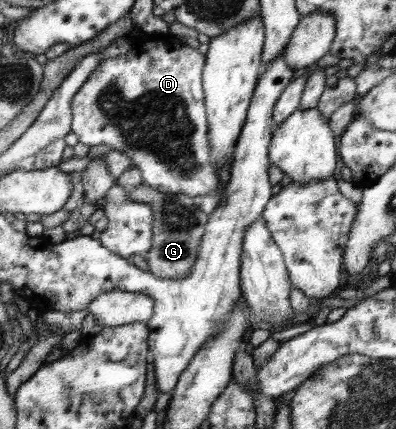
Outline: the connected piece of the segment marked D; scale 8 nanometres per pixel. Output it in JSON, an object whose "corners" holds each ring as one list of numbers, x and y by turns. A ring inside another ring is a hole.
{"corners":[[148,37,148,44,150,48,148,50,142,50,137,46,132,48,126,54,120,54,116,57,106,58,102,61,102,64,88,76,86,82,80,87,80,90,74,95,71,100,72,120,71,129,74,134,77,134,81,143,88,146,100,146,100,144,106,144,113,150,122,151,132,159,132,164,137,169,142,171,143,182,148,186,157,188,160,192,170,194,184,193,188,196,206,196,207,194,213,194,218,190,218,184,220,184,219,171,216,164,213,164,212,159,212,146,208,143,208,123,206,122,206,107,205,107,205,89,204,78,202,72,204,71,204,54,200,54,198,50,194,48,188,48,184,46,182,42,174,42,174,44,164,44,164,42,150,42]]}

